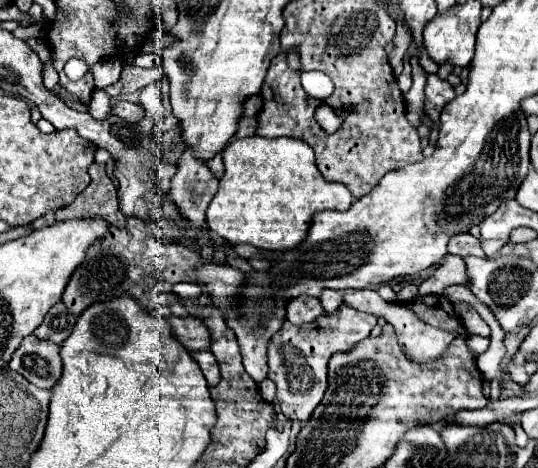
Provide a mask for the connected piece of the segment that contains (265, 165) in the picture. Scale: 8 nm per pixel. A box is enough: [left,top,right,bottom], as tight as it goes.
[206,137,352,251]

